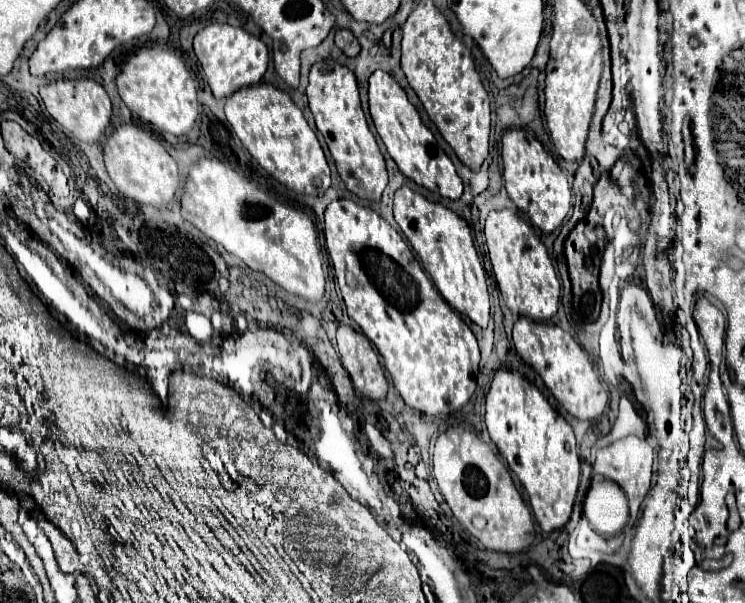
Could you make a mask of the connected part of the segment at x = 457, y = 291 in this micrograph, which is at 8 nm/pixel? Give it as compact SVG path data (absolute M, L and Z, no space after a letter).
M400 187L394 195L394 219L412 249L418 253L424 271L432 277L442 299L460 315L486 329L490 319L490 299L484 269L480 265L470 227L454 211L428 201L410 187Z

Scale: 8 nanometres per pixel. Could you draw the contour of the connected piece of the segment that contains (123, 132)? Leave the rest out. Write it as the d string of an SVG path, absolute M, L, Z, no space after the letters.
M120 125L106 139L102 149L106 171L122 195L134 199L140 205L152 207L164 207L172 201L176 189L180 187L180 173L176 161L152 133L144 131L138 125Z

